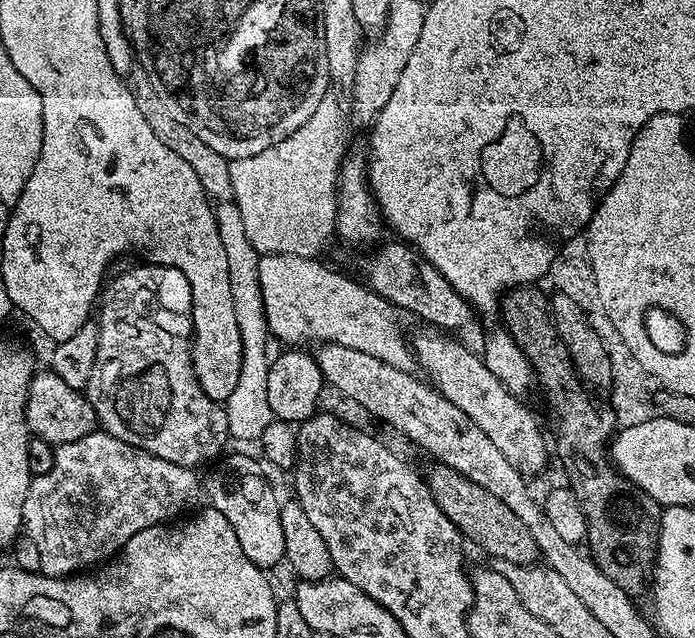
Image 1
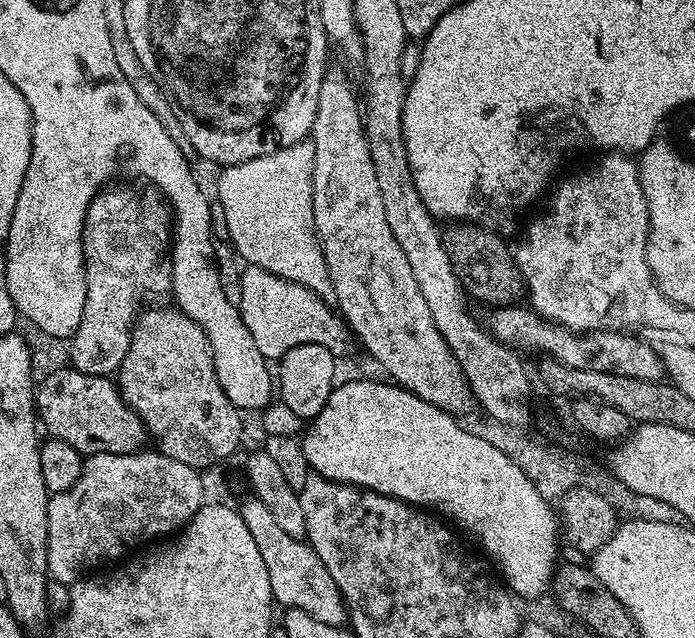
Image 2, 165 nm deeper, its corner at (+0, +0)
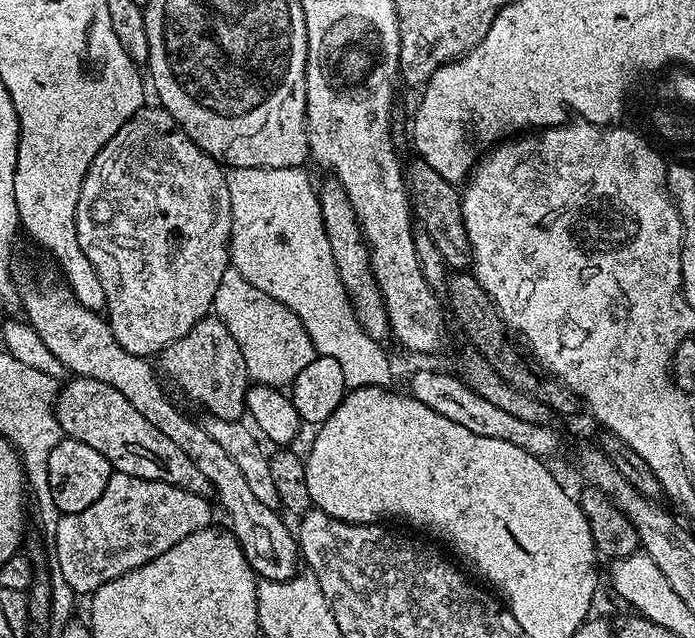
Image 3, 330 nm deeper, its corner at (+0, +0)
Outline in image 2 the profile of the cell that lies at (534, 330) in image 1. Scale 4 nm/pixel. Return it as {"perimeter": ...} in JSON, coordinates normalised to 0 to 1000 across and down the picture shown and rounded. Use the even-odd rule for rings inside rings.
{"perimeter":[[[650,348],[636,368],[642,398],[647,398],[647,417],[653,417],[653,429],[659,429],[669,459],[681,472],[702,476],[704,484],[735,483],[755,469],[757,450],[738,390],[734,386],[731,390],[729,379],[714,364],[718,362],[683,348]]]}

